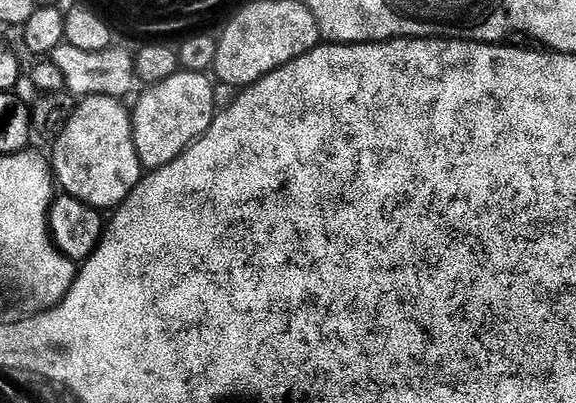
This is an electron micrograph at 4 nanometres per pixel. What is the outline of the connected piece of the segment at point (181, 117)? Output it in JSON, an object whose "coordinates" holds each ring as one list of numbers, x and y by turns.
{"coordinates":[[179,69,178,73,168,76,168,80,155,86,145,87,141,91,143,94,137,95,138,103,132,106,132,121,134,123,134,143,143,171,159,170,164,168,164,164,172,164,172,160,176,160,176,156,180,156,201,134,208,132,216,113,213,85,215,86,215,83,209,73]]}

